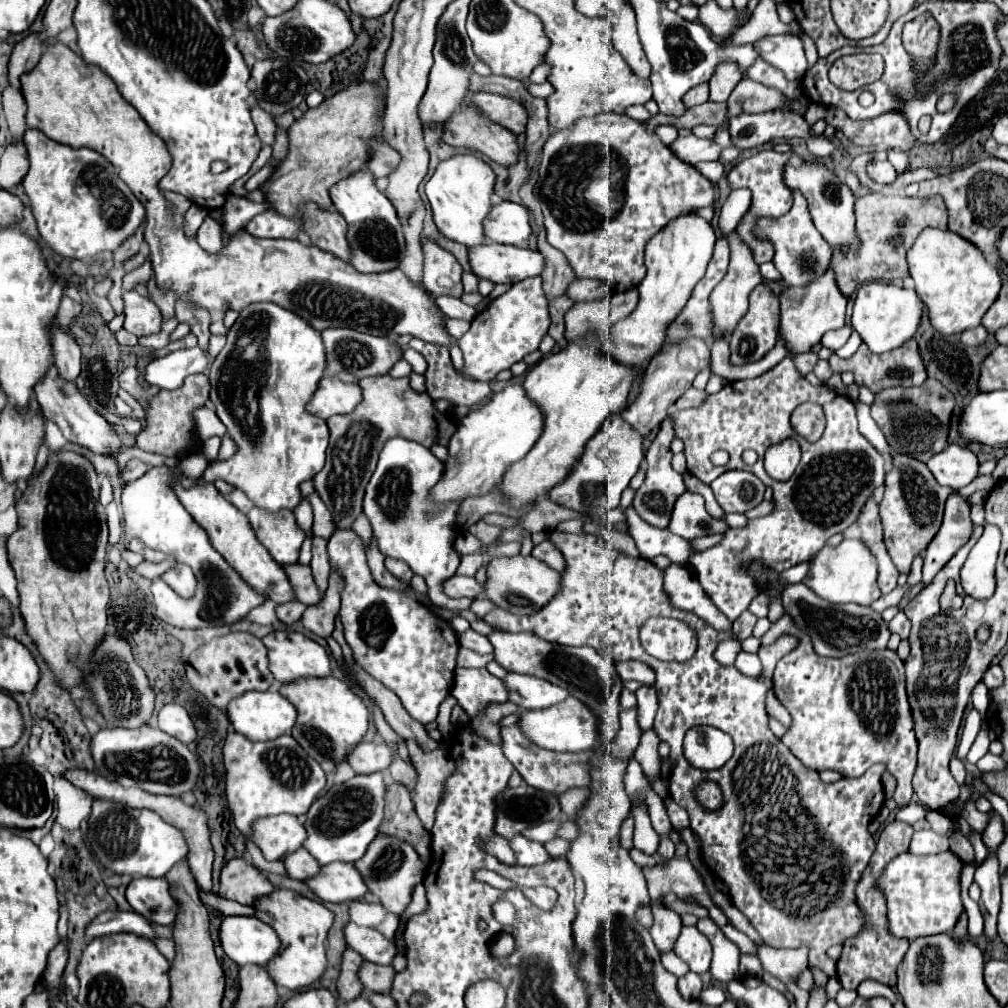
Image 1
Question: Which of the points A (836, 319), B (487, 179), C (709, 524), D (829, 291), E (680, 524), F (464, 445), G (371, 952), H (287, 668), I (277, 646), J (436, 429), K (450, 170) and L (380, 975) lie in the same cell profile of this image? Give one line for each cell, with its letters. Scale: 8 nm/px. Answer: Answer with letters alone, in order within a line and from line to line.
A D
B K
C E
F
G
H I
J
L

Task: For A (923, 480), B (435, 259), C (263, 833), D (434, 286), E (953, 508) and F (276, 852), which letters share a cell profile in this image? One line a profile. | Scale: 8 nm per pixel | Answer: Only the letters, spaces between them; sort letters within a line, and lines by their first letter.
A
B D
C F
E

